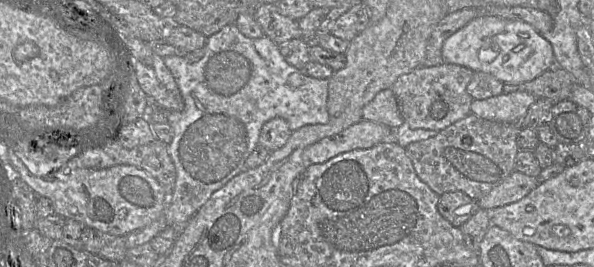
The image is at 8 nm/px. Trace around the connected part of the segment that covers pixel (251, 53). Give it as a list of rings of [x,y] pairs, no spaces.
[[[236,23],[223,27],[217,33],[207,38],[205,45],[196,51],[190,52],[185,56],[167,56],[164,57],[164,63],[173,75],[177,86],[184,99],[185,107],[181,112],[164,110],[168,124],[173,130],[173,139],[168,145],[168,154],[171,157],[176,169],[176,181],[172,195],[168,197],[168,204],[164,209],[164,216],[167,226],[171,226],[176,231],[176,236],[183,232],[188,222],[195,213],[210,199],[212,194],[222,188],[232,178],[243,172],[245,161],[249,155],[259,145],[260,132],[264,124],[274,118],[283,118],[287,121],[292,132],[305,125],[326,124],[329,121],[327,109],[329,79],[317,79],[306,75],[301,69],[287,63],[280,52],[280,46],[266,35],[260,38],[249,38],[243,35],[236,26]]]

